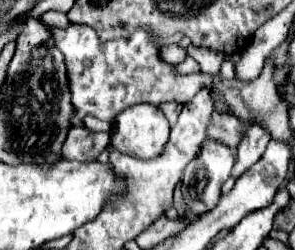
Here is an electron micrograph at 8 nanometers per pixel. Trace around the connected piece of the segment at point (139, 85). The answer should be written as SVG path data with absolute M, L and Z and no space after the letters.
M69 24L65 30L53 28L55 46L65 56L69 84L71 84L71 102L75 106L73 126L83 124L83 116L93 114L101 120L115 120L119 110L127 110L135 104L153 104L161 102L189 102L195 96L195 88L201 90L211 84L213 76L209 74L191 74L181 76L173 70L171 64L159 58L159 44L153 44L153 34L145 30L133 32L129 38L101 42L89 26Z

